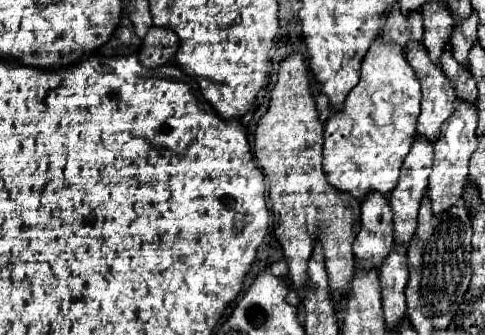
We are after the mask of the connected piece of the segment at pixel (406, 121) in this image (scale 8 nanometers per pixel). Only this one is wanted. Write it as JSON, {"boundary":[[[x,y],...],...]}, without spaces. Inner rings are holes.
{"boundary":[[[377,36],[361,62],[361,78],[357,86],[347,94],[341,108],[331,106],[331,114],[325,122],[323,170],[327,172],[329,184],[333,184],[339,190],[351,192],[357,200],[363,200],[371,190],[389,196],[389,192],[395,188],[399,180],[401,162],[415,140],[419,102],[421,102],[421,84],[417,80],[417,74],[405,60],[405,50],[399,44],[383,42],[383,38]]]}

